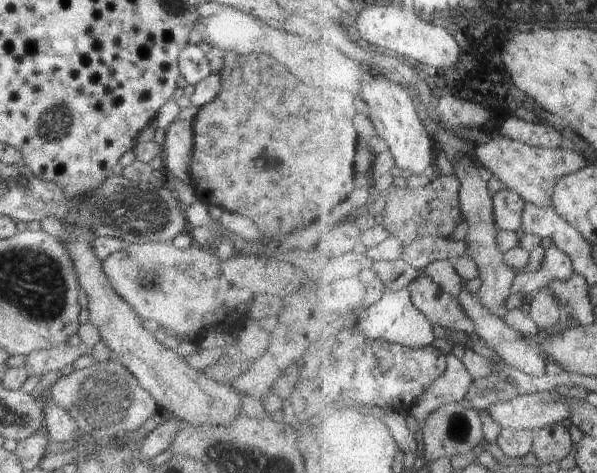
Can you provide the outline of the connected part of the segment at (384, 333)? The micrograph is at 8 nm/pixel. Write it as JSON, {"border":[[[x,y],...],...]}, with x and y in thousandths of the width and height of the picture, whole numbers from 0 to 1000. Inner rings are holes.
{"border":[[[685,613],[647,617],[637,636],[616,651],[600,689],[621,719],[638,717],[697,738],[715,736],[732,719],[725,681],[698,651]]]}

